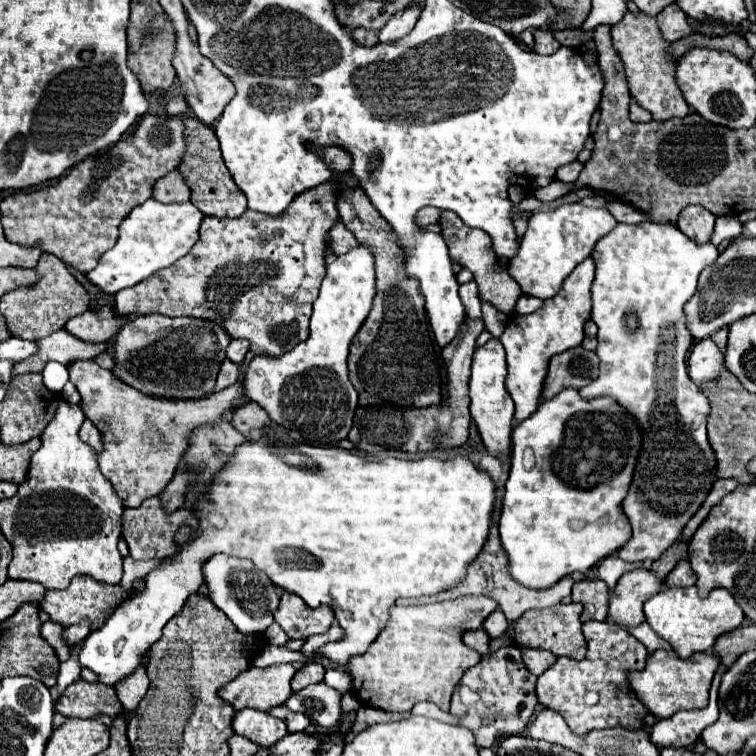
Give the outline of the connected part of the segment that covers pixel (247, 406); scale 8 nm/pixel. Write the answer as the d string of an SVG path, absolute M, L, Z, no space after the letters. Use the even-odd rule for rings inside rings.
M245 402L241 406L237 406L233 410L233 416L231 416L231 424L233 428L237 428L243 436L249 438L249 432L253 428L261 430L265 426L265 422L269 420L267 412L259 406L259 404L253 404L253 402Z

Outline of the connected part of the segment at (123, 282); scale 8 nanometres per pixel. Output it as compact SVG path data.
M149 198L145 204L133 208L131 214L121 222L117 244L99 258L97 268L91 270L87 278L107 294L135 286L153 272L167 268L185 256L199 238L201 220L203 214L191 202L163 204L155 198Z

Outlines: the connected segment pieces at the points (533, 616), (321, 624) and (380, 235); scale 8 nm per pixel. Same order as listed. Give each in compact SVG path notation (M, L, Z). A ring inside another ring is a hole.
M557 604L553 608L545 610L529 610L515 622L515 642L521 648L541 648L555 652L557 656L567 656L573 660L583 660L587 652L587 642L581 632L581 616L583 606L581 604Z
M283 592L277 612L273 614L275 622L283 628L283 632L295 638L309 638L313 634L323 634L335 620L335 614L329 606L309 608L297 594Z
M347 188L341 192L337 200L337 208L341 214L343 224L353 236L365 244L373 258L375 258L375 280L377 280L377 294L373 298L373 308L355 334L349 352L349 380L359 392L359 406L373 406L373 404L395 404L395 406L437 406L441 402L441 372L439 372L439 358L435 350L435 340L431 334L431 326L425 314L425 298L419 292L419 282L405 272L405 250L397 242L395 232L391 226L381 220L379 212L373 208L369 198L361 188Z

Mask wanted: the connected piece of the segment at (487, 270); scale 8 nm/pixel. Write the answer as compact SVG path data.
M441 210L439 226L441 226L441 236L443 236L443 240L445 240L447 248L449 248L449 258L453 262L457 262L461 268L467 268L467 270L473 272L475 282L479 286L481 302L487 302L487 304L495 306L499 312L509 314L509 310L515 308L515 304L517 304L517 300L521 296L521 288L517 288L517 282L505 270L501 270L501 272L495 270L497 256L493 252L491 238L483 230L465 226L463 220L455 212L451 212L451 210Z

